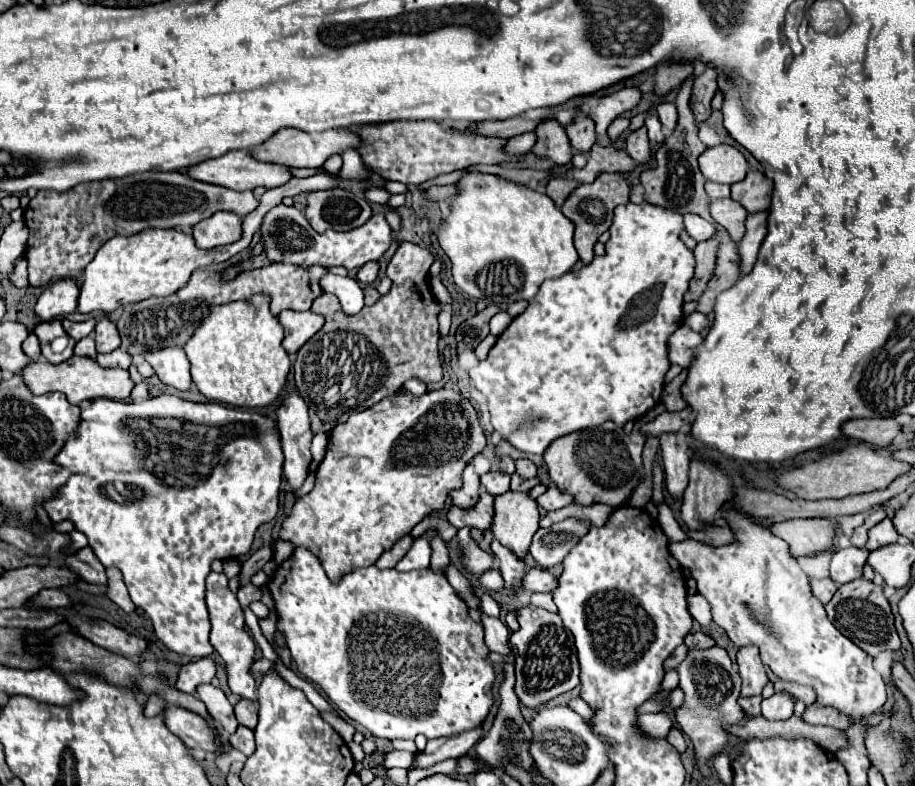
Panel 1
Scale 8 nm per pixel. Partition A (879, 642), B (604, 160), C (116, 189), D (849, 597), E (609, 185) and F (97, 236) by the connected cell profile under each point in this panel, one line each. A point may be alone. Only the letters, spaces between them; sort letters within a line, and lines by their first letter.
A D
B
C F
E

